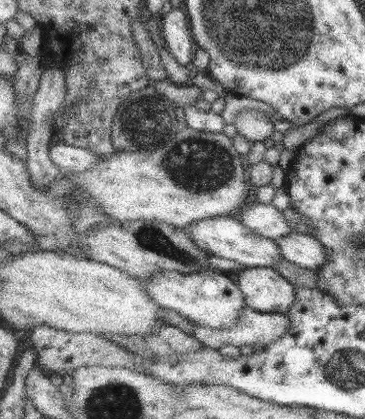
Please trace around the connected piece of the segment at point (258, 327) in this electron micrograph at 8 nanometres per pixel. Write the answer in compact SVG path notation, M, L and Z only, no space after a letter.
M252 308L240 312L235 326L213 328L206 324L194 324L190 333L204 346L218 349L224 344L239 347L251 347L259 343L264 347L280 339L290 327L290 320L285 314L264 313Z

